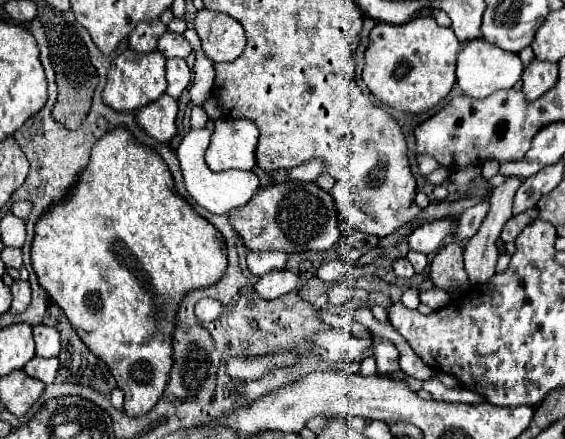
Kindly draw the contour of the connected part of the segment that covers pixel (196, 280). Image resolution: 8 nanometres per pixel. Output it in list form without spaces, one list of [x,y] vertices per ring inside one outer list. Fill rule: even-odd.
[[[118,126],[118,130],[110,130],[110,134],[104,134],[94,144],[94,150],[90,152],[90,162],[82,170],[76,186],[68,192],[68,196],[62,198],[62,202],[56,202],[54,206],[50,206],[50,210],[44,210],[44,214],[36,222],[36,232],[34,232],[34,240],[32,240],[32,266],[34,266],[34,272],[38,276],[40,286],[64,310],[66,318],[74,326],[80,340],[98,358],[102,358],[106,362],[106,366],[110,368],[110,372],[114,374],[118,388],[124,392],[124,412],[128,416],[140,416],[140,414],[146,414],[154,408],[154,404],[158,402],[158,398],[162,396],[162,392],[166,388],[168,372],[172,366],[172,330],[174,330],[176,310],[178,310],[180,300],[190,290],[216,284],[222,278],[228,264],[226,264],[224,238],[218,234],[218,230],[210,222],[206,222],[202,216],[198,216],[192,210],[192,206],[174,190],[174,178],[172,178],[166,162],[162,162],[160,154],[156,150],[152,150],[150,146],[140,144],[132,136],[130,130],[122,130],[122,126]]]

